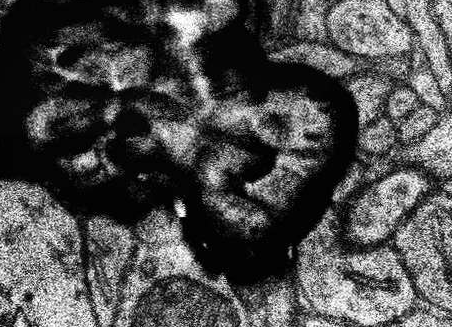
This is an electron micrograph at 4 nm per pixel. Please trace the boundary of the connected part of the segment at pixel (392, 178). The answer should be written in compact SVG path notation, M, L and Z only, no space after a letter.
M412 165L404 166L379 176L370 187L368 184L352 202L353 208L349 211L347 235L350 240L353 238L357 242L355 244L358 248L379 247L388 244L393 238L395 229L399 229L402 221L412 214L426 195L430 194L430 176Z

